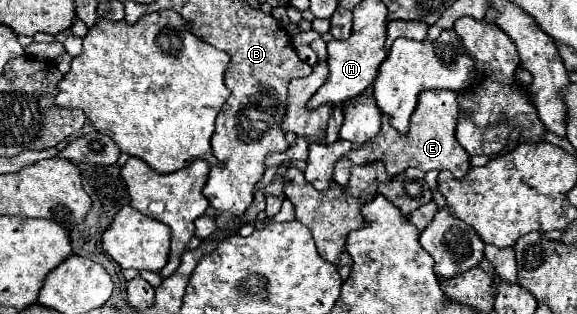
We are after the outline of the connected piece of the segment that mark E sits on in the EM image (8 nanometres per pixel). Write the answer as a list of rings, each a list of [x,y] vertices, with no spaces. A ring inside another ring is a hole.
[[[432,89],[428,93],[420,93],[416,113],[410,119],[410,133],[400,135],[388,123],[388,115],[382,115],[382,131],[368,145],[362,145],[360,149],[346,153],[336,163],[334,181],[344,187],[348,183],[352,167],[368,165],[368,163],[374,163],[374,161],[384,161],[386,171],[390,175],[398,175],[398,173],[406,171],[408,167],[416,167],[424,173],[448,169],[456,179],[462,179],[464,173],[468,173],[468,169],[470,169],[470,157],[466,155],[466,151],[460,147],[460,143],[456,139],[458,113],[460,113],[460,109],[458,109],[458,103],[456,103],[456,93],[438,91],[438,89]]]

